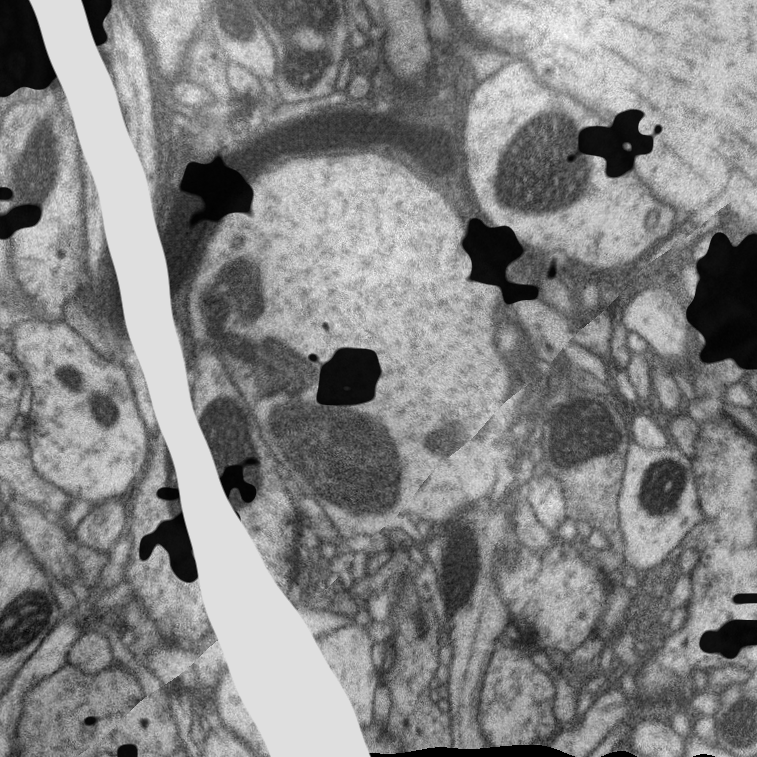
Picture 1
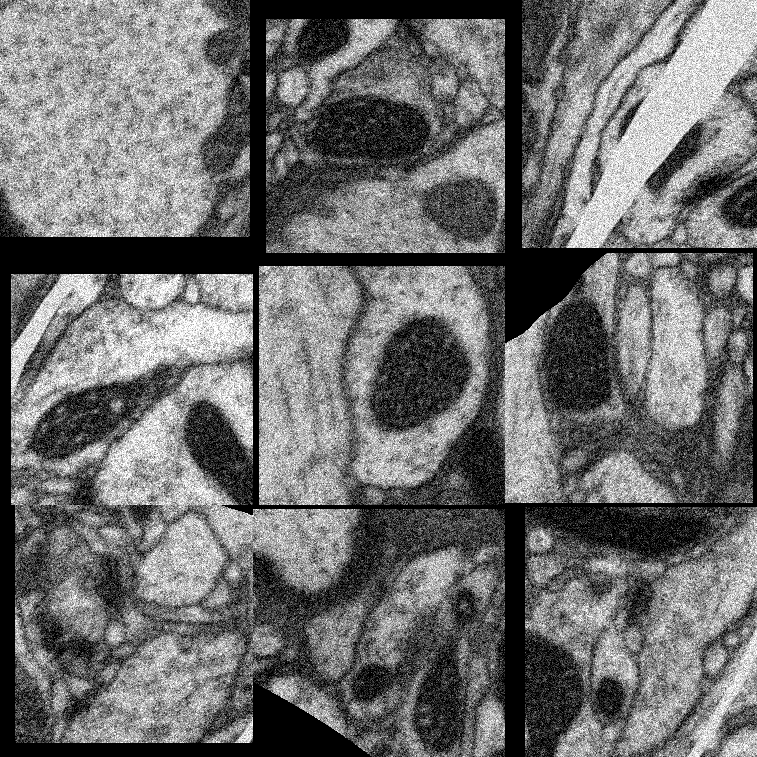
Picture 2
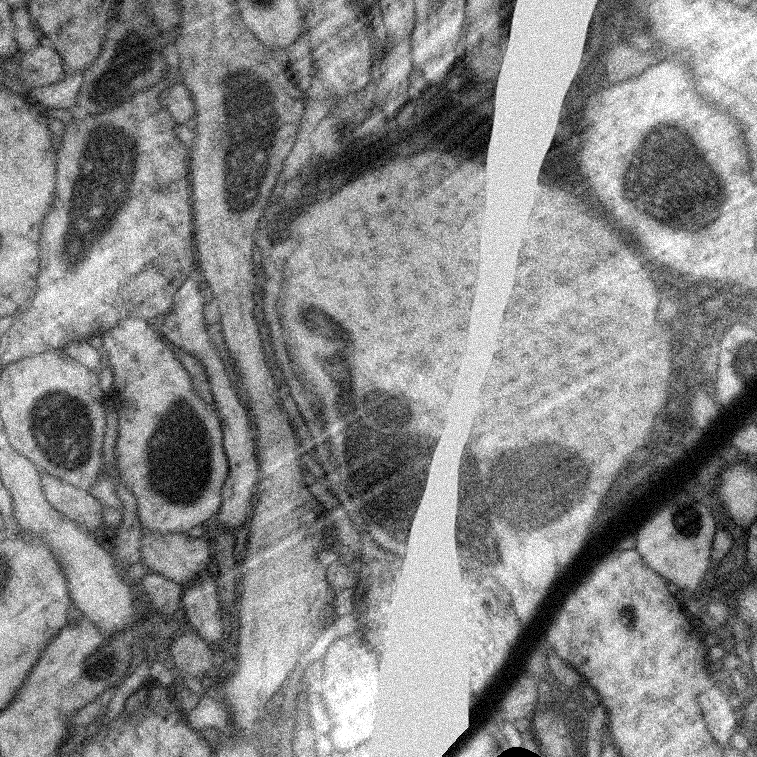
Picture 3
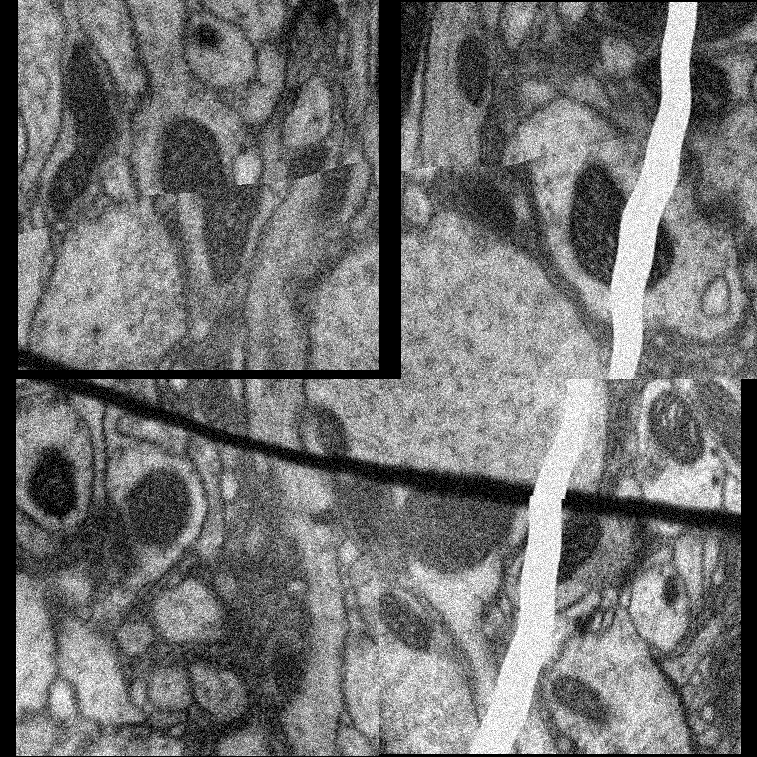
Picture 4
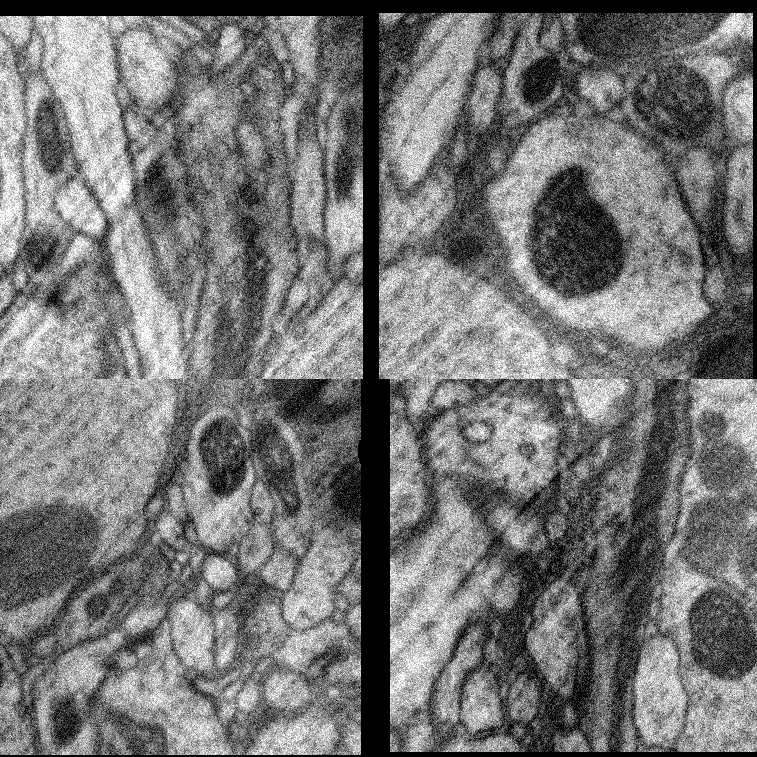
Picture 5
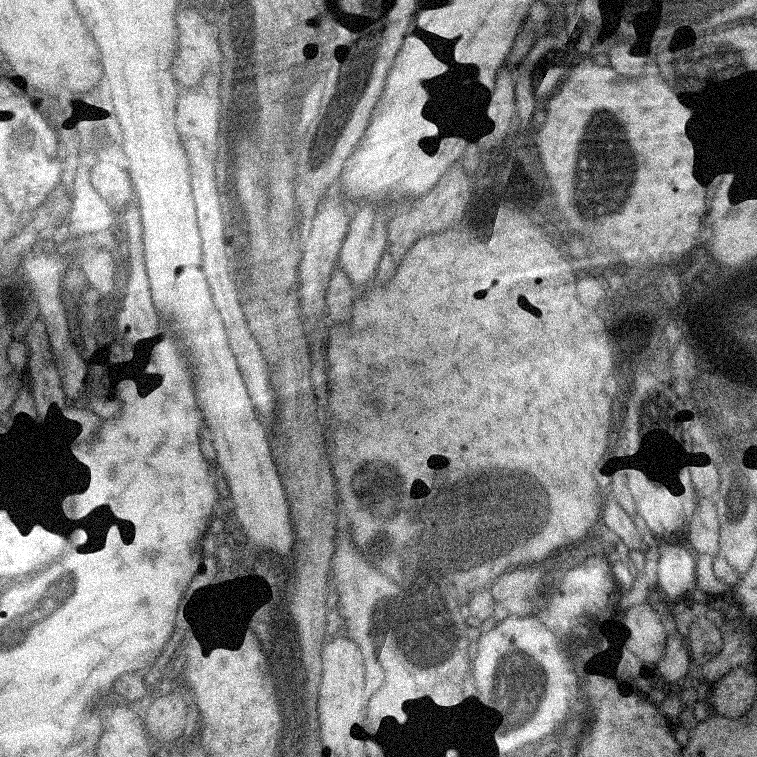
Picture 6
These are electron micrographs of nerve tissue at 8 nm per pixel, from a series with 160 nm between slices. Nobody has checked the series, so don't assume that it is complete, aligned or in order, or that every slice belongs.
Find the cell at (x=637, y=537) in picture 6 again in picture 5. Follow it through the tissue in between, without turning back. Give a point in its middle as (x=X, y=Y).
(x=171, y=531)

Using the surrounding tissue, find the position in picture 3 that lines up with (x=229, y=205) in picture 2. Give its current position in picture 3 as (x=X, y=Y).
(x=245, y=271)

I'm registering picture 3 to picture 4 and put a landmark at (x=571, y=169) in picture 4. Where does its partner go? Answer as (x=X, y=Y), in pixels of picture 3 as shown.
(x=651, y=120)

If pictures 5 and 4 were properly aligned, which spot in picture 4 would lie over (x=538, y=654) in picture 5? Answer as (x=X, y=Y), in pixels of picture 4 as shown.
(x=195, y=631)

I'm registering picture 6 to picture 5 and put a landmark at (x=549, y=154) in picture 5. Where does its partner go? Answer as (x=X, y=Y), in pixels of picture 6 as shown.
(x=577, y=101)

